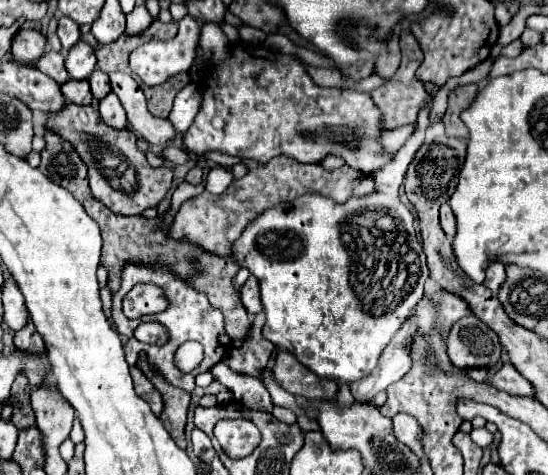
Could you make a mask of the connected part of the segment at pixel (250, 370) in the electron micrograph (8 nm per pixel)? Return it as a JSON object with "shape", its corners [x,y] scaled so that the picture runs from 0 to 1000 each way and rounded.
{"shape":[[[473,659],[462,672],[458,714],[440,735],[422,735],[405,758],[418,777],[429,777],[432,785],[443,785],[443,789],[476,794],[480,777],[487,773],[487,764],[502,739],[502,726],[491,722],[476,701],[480,684],[484,684],[484,663]]]}

